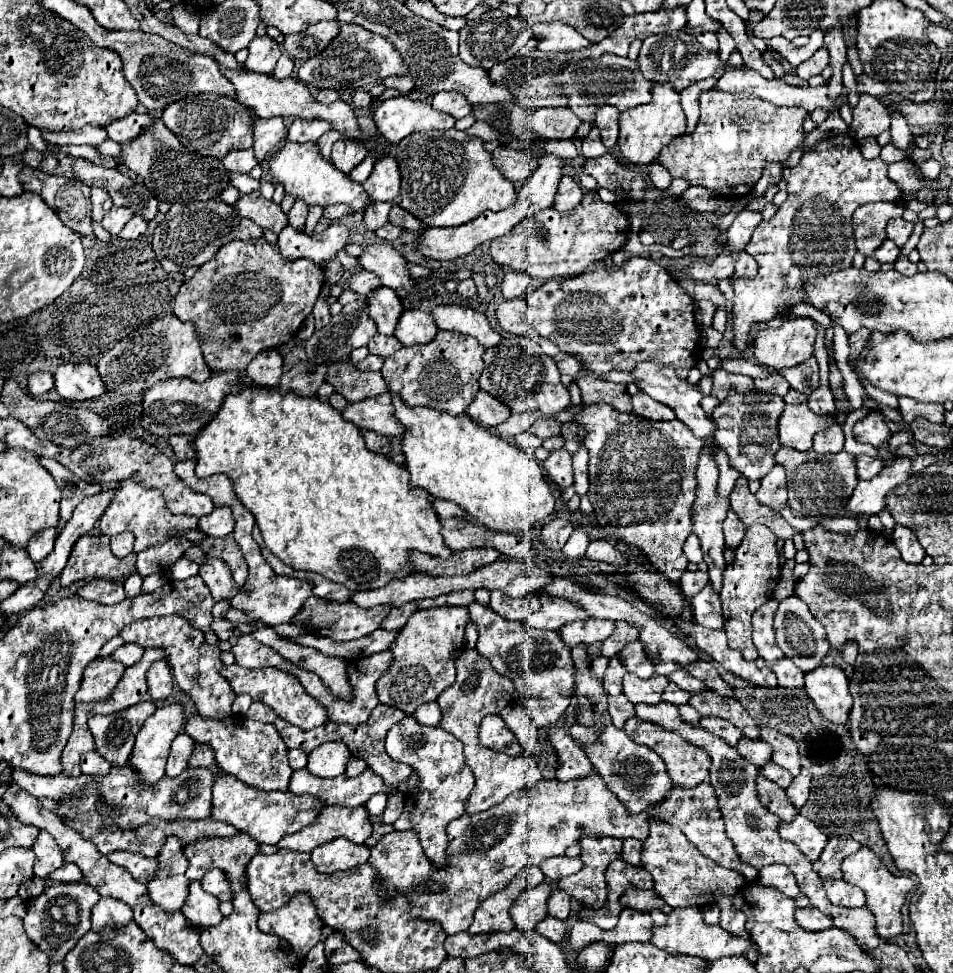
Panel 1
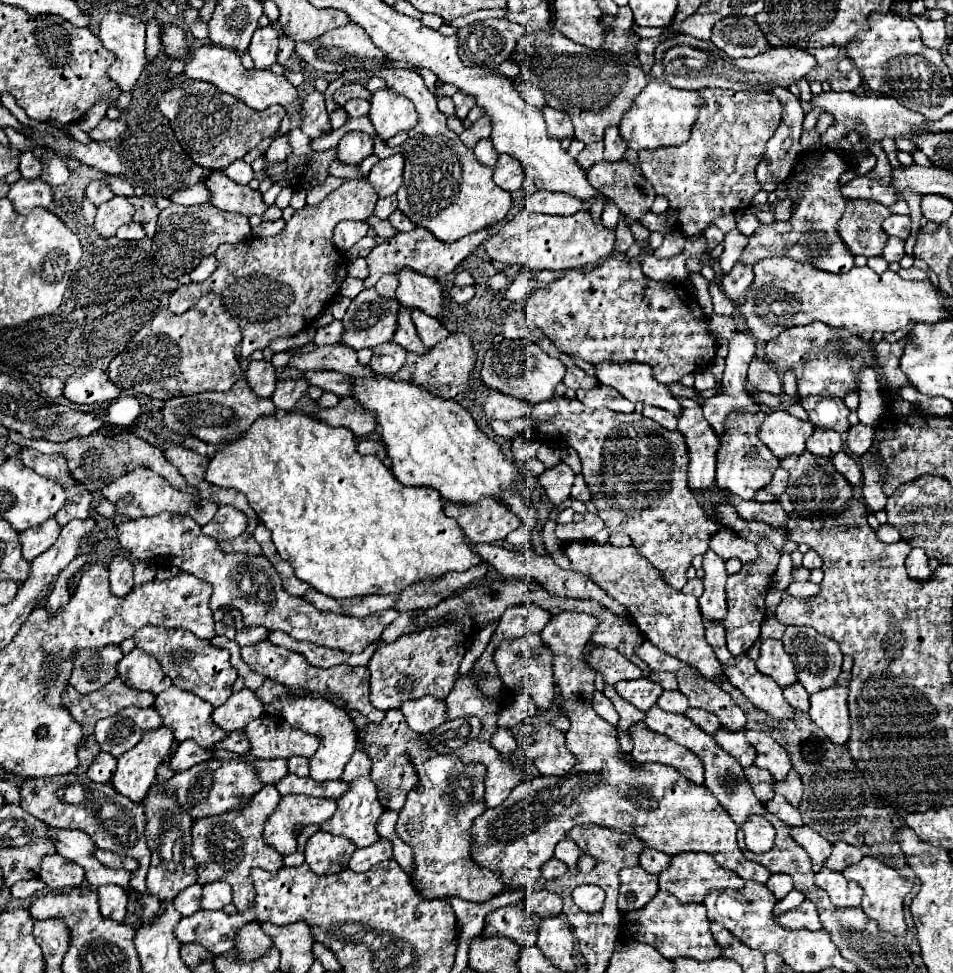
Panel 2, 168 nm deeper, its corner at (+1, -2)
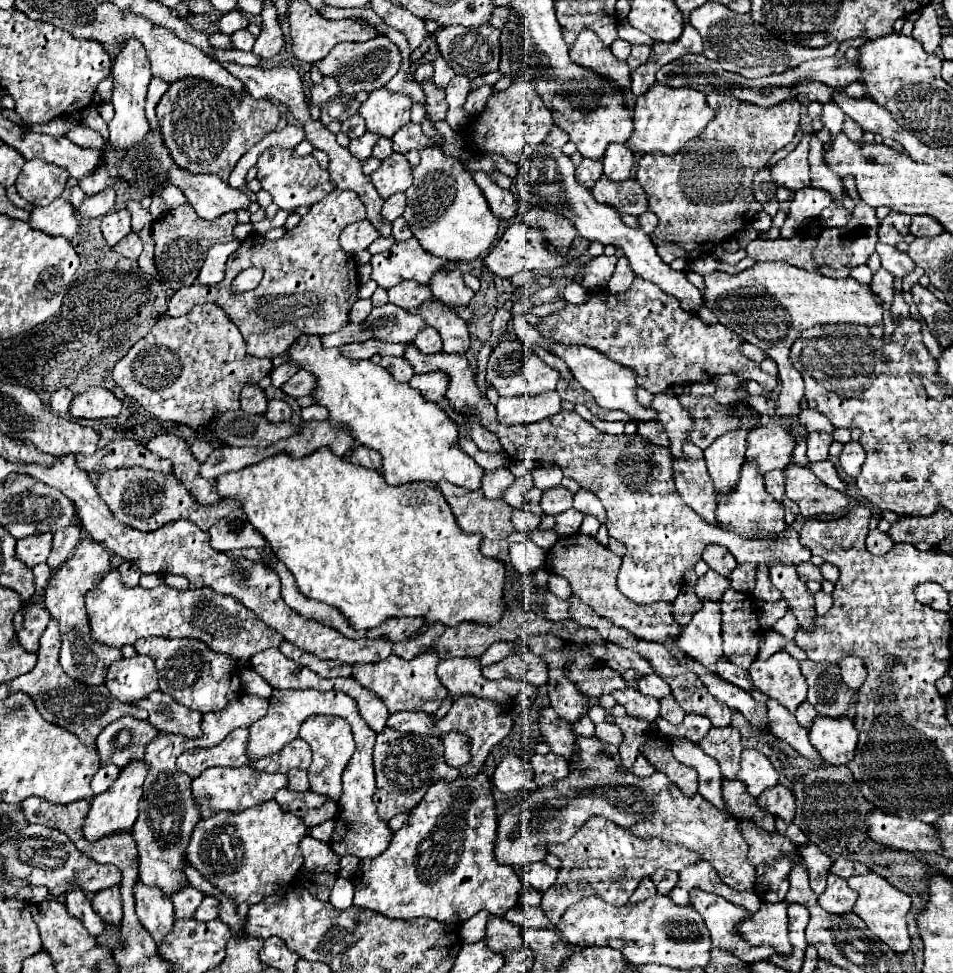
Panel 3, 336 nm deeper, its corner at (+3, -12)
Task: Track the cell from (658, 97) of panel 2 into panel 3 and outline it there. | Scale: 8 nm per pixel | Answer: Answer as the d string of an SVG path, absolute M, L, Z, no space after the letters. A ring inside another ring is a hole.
M654 84L646 94L638 96L634 106L634 132L626 142L626 148L640 154L662 152L676 154L682 146L702 134L706 124L714 118L714 110L708 108L706 96L694 88L670 88Z

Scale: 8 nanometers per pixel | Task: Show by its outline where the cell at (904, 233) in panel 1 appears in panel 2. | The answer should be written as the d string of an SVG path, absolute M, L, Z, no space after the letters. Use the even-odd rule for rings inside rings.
M890 214L884 222L882 222L882 228L888 236L898 236L902 240L906 240L910 236L910 216L900 216L900 214Z

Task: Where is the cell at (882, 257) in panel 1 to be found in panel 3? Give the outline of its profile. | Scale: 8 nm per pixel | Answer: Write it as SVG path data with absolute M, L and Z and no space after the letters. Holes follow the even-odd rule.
M878 242L876 252L878 252L880 260L882 260L882 268L886 268L888 272L892 272L894 276L900 276L902 278L904 274L908 274L908 272L914 270L914 264L906 256L906 252L900 252L894 246L888 246L888 244Z

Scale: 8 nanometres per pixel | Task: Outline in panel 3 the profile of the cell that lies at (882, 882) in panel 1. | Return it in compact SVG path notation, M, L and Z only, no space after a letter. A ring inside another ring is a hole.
M874 872L848 878L848 886L858 892L858 902L854 906L854 912L866 922L866 926L874 932L874 936L878 936L882 942L886 942L894 952L906 952L910 948L910 934L906 928L906 914L910 910L910 896L900 892L886 878L874 874Z

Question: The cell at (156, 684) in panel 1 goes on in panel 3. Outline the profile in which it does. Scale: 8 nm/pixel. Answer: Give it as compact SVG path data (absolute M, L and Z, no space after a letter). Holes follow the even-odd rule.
M140 654L134 658L122 658L110 664L104 684L114 698L134 704L146 698L150 692L158 690L154 660Z

